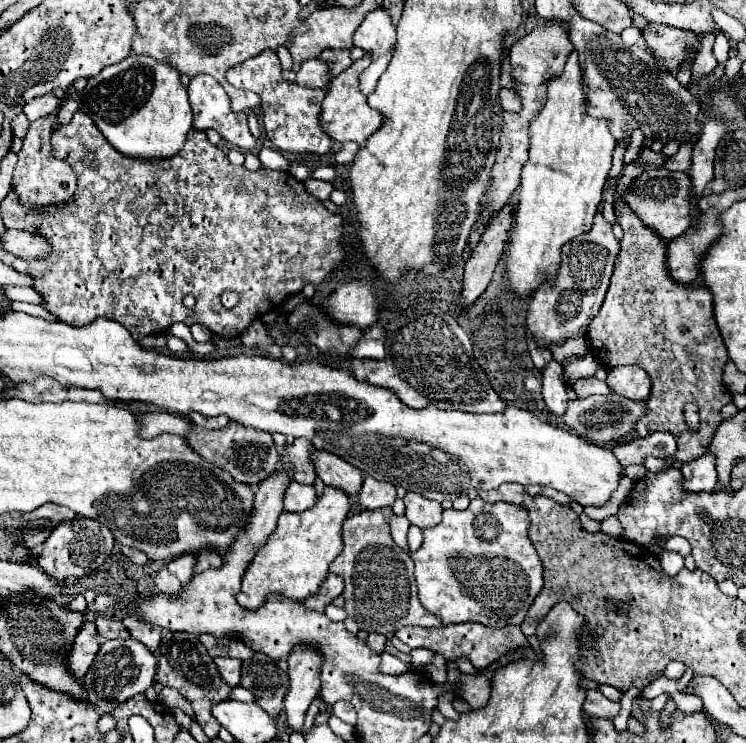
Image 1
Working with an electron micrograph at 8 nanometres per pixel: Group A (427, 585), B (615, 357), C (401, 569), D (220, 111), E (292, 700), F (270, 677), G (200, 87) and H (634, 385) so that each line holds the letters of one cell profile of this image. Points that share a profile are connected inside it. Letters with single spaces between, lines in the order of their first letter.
A
B
C
D G
E
F
H

